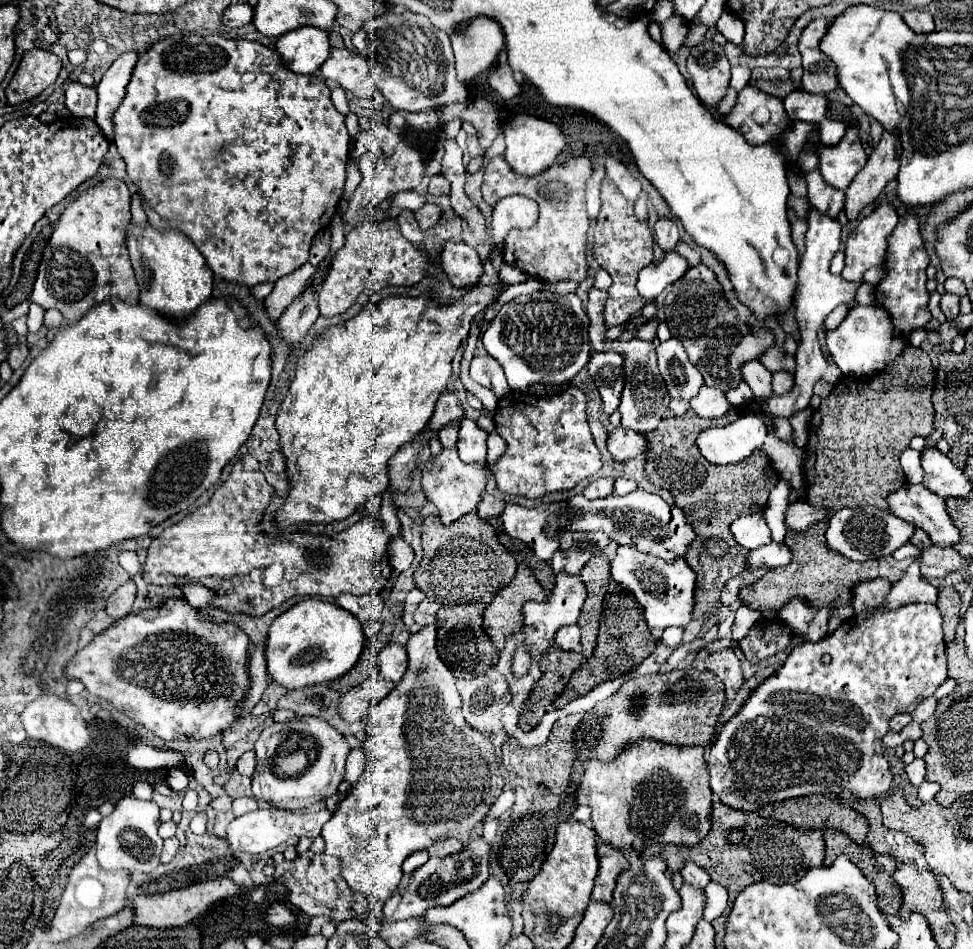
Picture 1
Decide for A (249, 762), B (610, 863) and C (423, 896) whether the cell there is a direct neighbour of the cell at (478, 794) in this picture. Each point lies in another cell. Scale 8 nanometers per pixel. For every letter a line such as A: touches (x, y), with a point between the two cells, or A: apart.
A: apart
B: apart
C: touches (395, 888)

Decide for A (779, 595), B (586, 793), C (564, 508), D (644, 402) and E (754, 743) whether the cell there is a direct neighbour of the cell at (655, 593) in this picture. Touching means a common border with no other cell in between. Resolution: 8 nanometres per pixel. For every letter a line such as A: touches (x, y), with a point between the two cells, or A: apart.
A: apart
B: apart
C: touches (651, 553)
D: apart
E: apart

